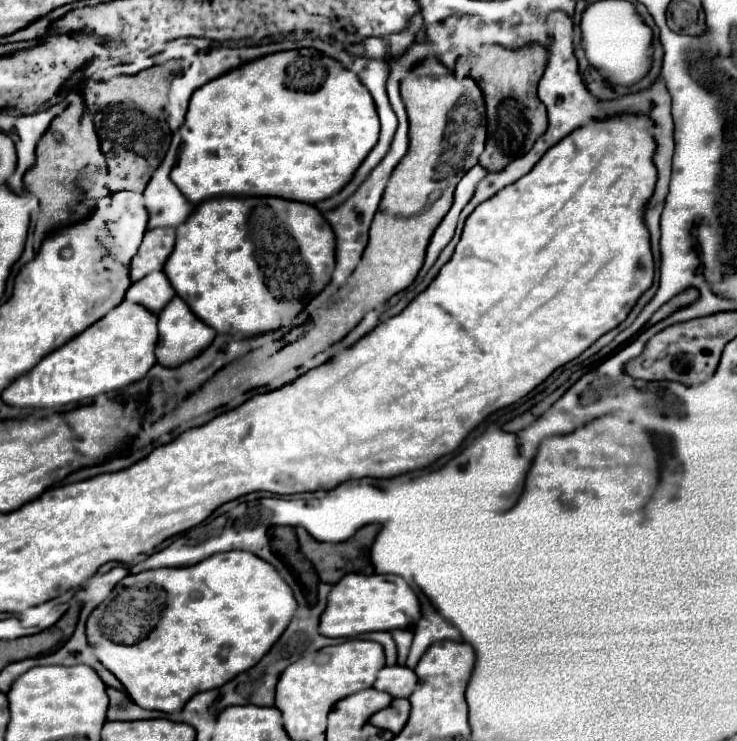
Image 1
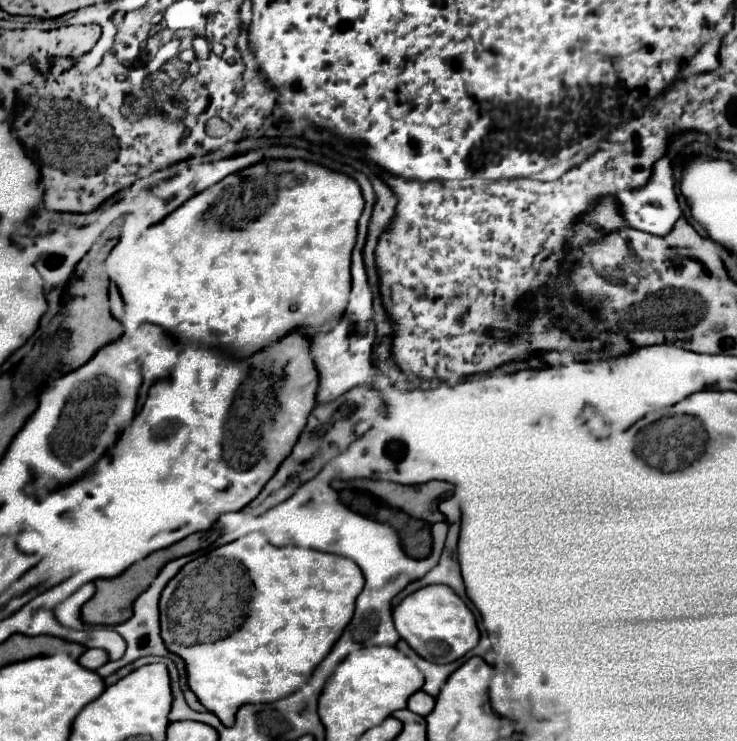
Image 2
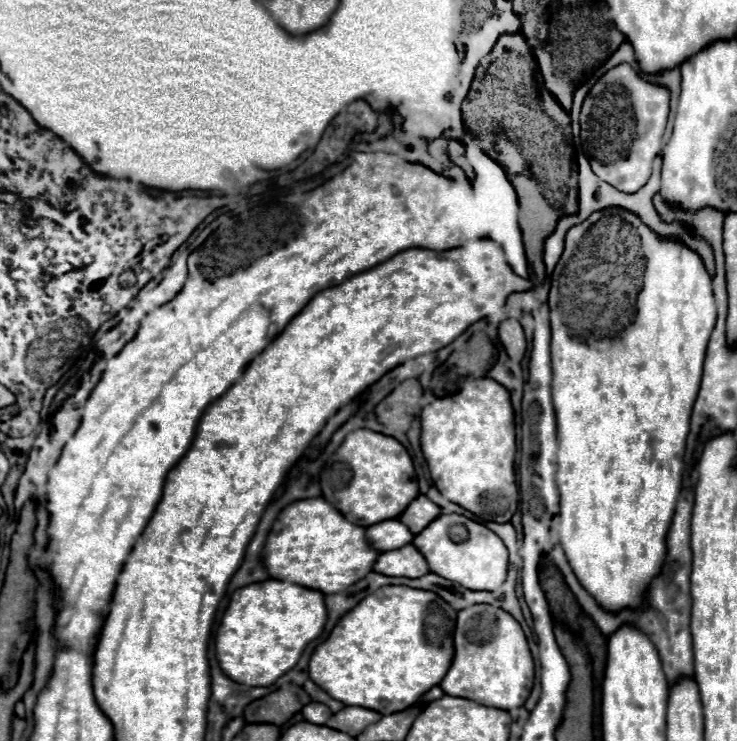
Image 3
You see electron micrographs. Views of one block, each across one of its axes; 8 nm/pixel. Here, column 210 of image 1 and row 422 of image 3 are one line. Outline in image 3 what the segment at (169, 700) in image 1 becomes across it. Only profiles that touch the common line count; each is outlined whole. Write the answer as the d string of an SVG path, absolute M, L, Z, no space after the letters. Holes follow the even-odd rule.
M608 206L588 216L586 222L572 226L564 238L564 252L550 274L550 326L552 326L552 404L556 412L556 486L559 494L560 544L580 584L608 610L638 608L650 580L660 572L666 558L666 530L670 528L676 500L682 490L684 450L690 432L690 414L702 380L702 366L710 334L716 324L716 302L712 276L706 272L702 258L676 238L660 238L636 214L624 208Z

